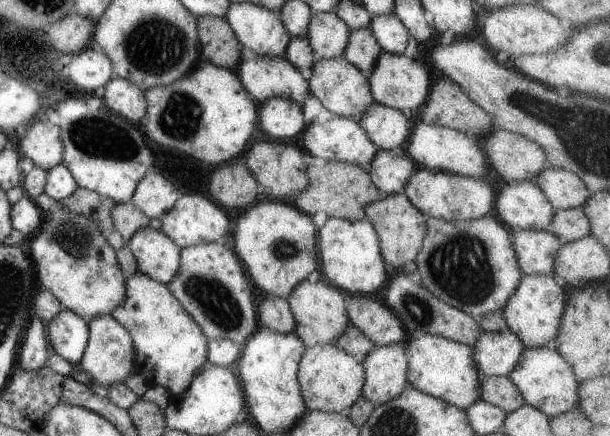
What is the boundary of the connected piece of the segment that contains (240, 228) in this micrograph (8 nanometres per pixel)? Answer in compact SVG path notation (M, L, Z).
M258 202L235 223L230 247L240 260L248 279L271 298L287 298L318 269L317 229L311 217L285 202Z

